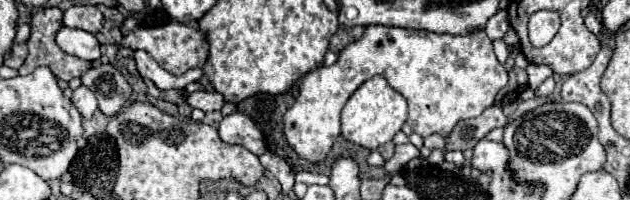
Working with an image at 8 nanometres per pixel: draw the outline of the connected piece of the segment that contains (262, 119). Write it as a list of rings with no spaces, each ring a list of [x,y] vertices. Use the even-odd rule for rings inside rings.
[[[291,93],[255,95],[255,97],[241,101],[237,107],[241,113],[249,115],[255,121],[255,125],[259,127],[259,131],[263,133],[263,137],[267,141],[269,151],[283,157],[293,167],[293,171],[307,169],[307,171],[317,171],[317,173],[329,175],[331,163],[333,163],[331,157],[321,163],[307,163],[305,159],[295,155],[295,151],[291,151],[291,145],[287,143],[287,139],[283,135],[283,115],[285,115],[287,107],[291,107],[293,101],[295,99]]]

